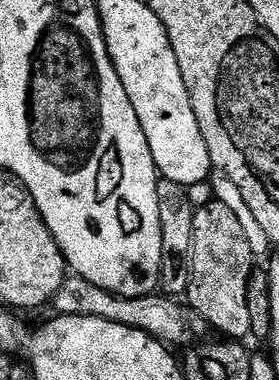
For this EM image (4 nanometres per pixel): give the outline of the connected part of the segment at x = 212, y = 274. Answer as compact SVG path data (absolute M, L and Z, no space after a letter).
M213 201L210 204L199 207L196 215L194 216L194 244L192 245L192 279L190 280L190 288L186 295L187 305L191 306L197 314L204 317L205 322L208 323L209 327L213 331L217 330L217 335L223 336L228 340L244 340L247 339L252 333L250 328L250 304L246 300L246 292L248 291L248 281L252 275L254 269L254 255L250 248L249 242L246 240L246 232L242 232L242 224L238 221L238 216L234 216L234 212L230 212L230 208L226 208L226 204L222 204L218 201Z

